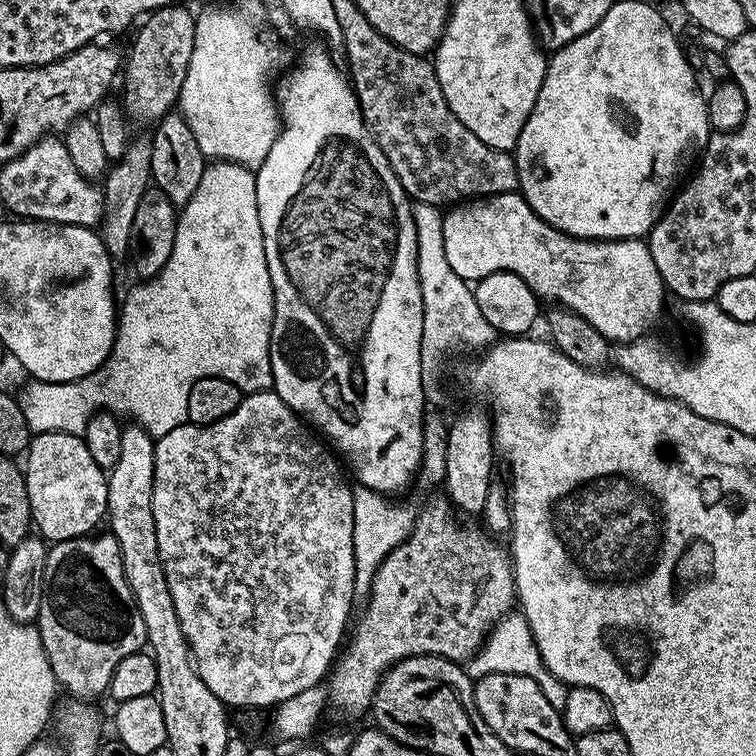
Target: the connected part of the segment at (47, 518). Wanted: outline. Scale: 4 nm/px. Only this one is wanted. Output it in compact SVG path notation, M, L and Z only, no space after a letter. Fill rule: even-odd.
M70 433L34 434L24 453L24 477L33 527L49 543L89 535L107 515L109 484L107 471L91 457L83 437Z

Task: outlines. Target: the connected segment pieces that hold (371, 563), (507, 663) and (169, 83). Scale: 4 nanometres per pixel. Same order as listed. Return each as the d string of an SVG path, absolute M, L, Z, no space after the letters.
M357 487L352 494L354 502L354 562L356 563L355 595L367 597L368 586L371 584L378 566L404 540L412 530L412 525L418 515L417 509L408 504L391 504L391 499L371 488Z
M509 614L503 620L499 620L479 652L467 661L466 671L473 678L479 678L491 672L494 674L522 674L526 678L534 678L534 682L538 682L538 686L542 686L542 694L546 694L546 698L550 698L550 706L561 710L566 706L569 685L554 678L554 674L550 674L550 670L542 662L536 649L534 634L523 614Z
M171 2L164 8L157 8L135 29L132 53L126 56L122 68L122 80L124 76L128 87L124 92L124 104L122 100L122 112L129 121L152 126L177 107L194 49L195 22L193 13Z

